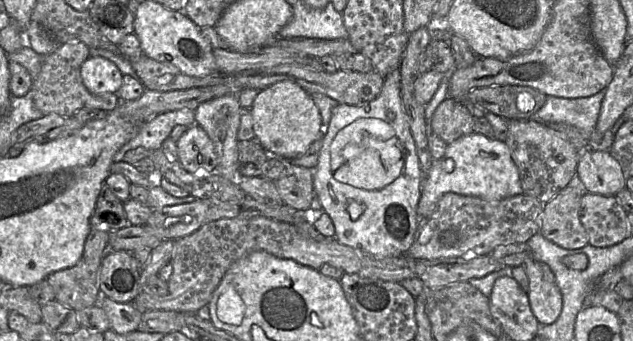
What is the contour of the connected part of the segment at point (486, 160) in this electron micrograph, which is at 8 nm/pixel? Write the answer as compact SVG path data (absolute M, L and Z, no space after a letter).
M475 132L448 144L444 155L438 160L432 160L431 167L424 175L417 207L418 217L426 216L430 208L446 193L475 196L488 201L523 194L518 168L508 145Z

